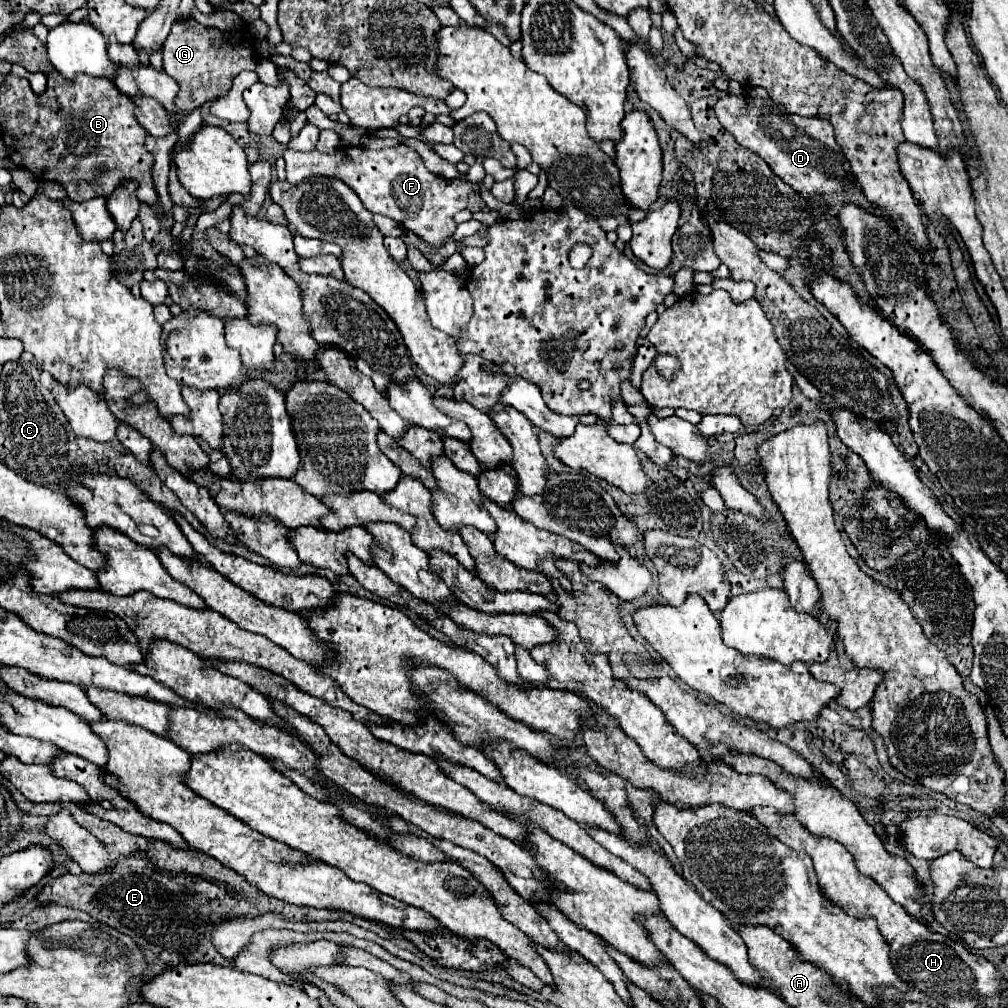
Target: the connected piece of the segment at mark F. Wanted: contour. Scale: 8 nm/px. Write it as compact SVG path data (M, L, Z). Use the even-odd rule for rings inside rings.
M404 144L382 150L336 148L332 154L322 154L318 150L296 152L286 148L284 160L288 182L298 184L310 174L340 178L358 194L366 210L400 222L406 230L414 232L432 248L440 248L442 244L446 244L448 238L452 238L456 230L454 222L456 212L460 210L482 212L486 206L482 196L474 192L470 182L446 180L442 176L428 172L422 158Z

